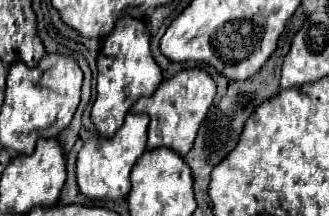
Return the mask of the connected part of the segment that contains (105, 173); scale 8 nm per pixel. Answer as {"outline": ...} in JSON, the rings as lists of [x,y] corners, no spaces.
{"outline":[[[128,114],[124,124],[112,138],[94,136],[90,138],[76,160],[76,180],[78,188],[88,198],[104,198],[104,200],[120,200],[130,192],[130,170],[134,162],[146,150],[146,132],[150,118],[146,114]]]}

